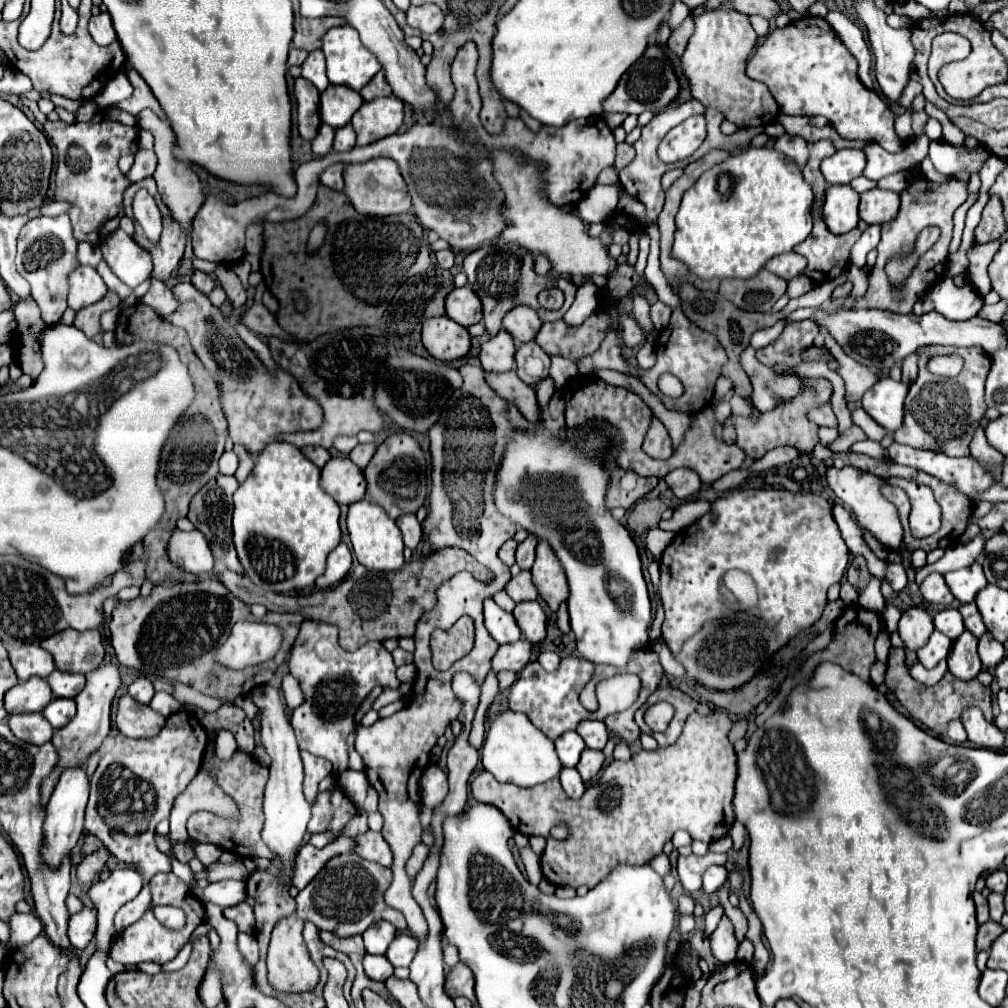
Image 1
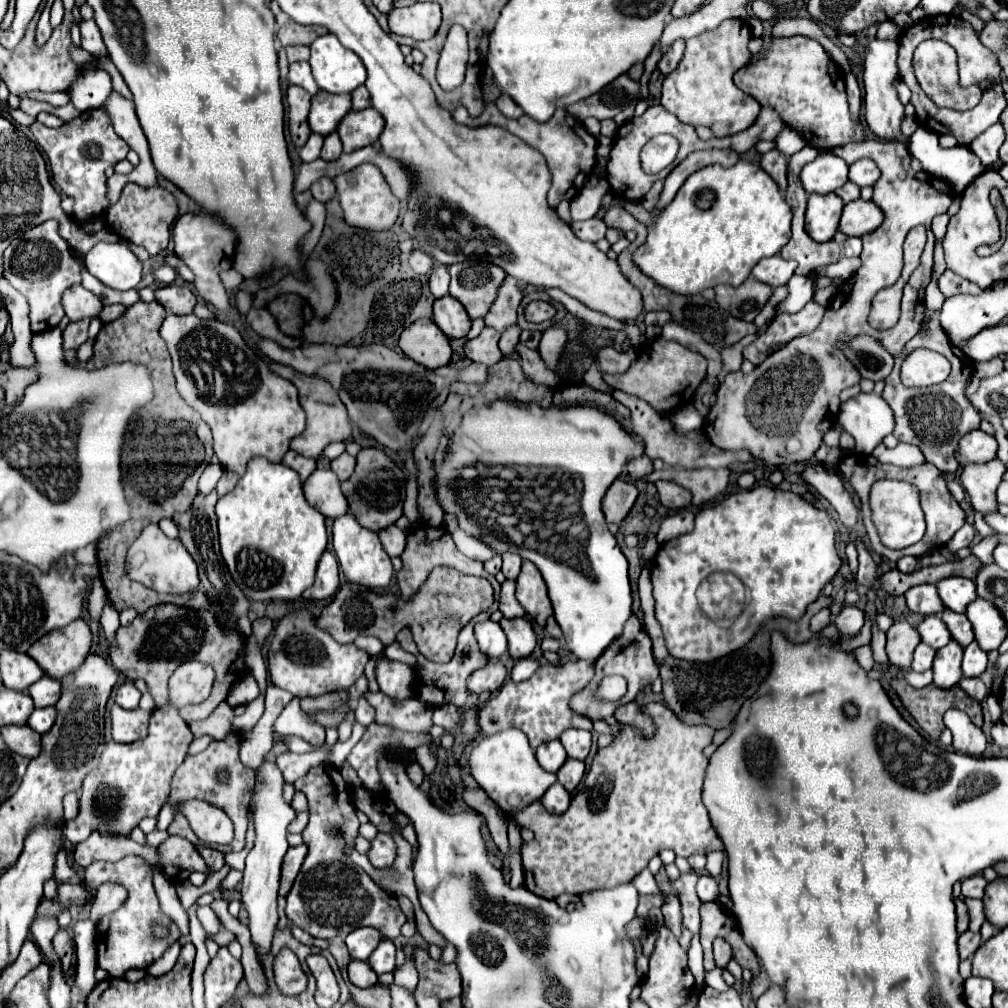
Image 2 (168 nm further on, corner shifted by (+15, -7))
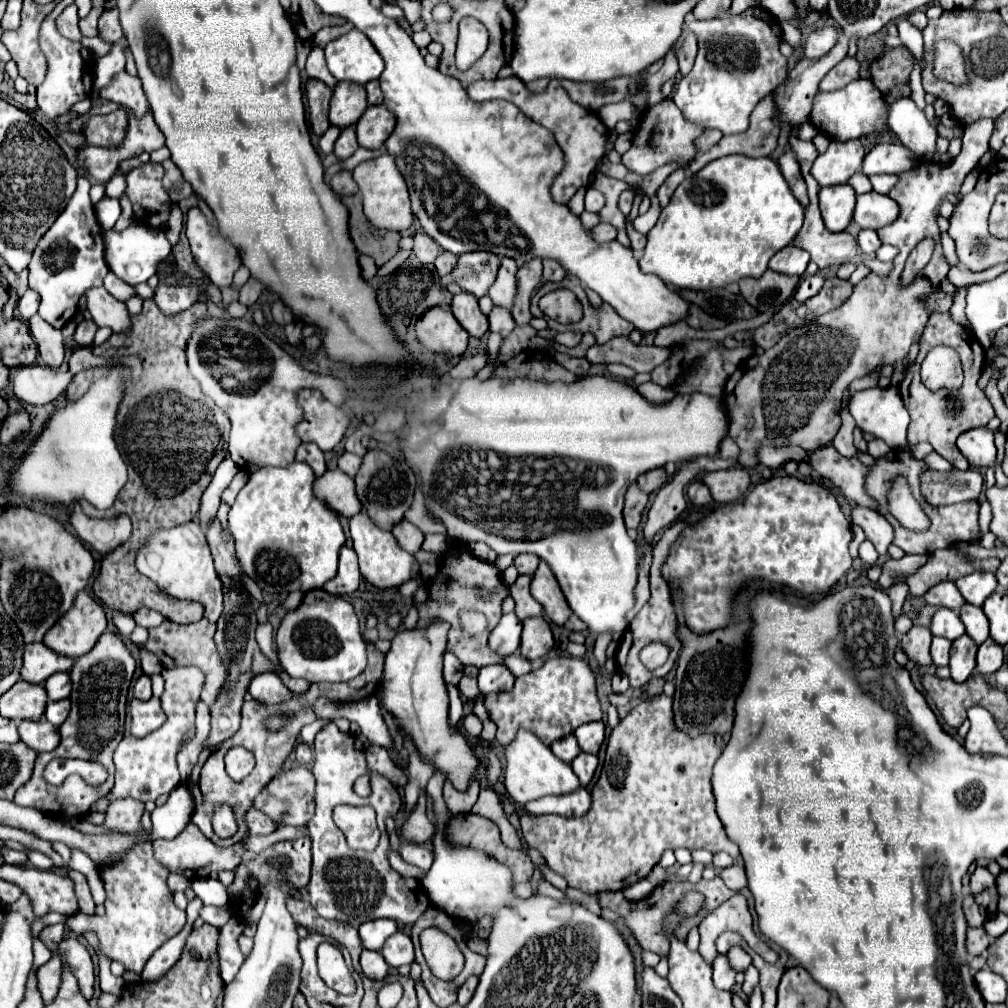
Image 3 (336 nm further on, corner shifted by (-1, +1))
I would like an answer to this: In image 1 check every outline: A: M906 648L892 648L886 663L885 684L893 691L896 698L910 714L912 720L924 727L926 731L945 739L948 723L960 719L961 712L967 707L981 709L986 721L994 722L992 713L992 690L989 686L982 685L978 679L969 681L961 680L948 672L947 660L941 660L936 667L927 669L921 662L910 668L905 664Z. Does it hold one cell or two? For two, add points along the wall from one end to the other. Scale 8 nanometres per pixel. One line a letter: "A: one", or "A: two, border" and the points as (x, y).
A: two, border (910, 668), (909, 673), (919, 683), (927, 686), (935, 684), (948, 672)

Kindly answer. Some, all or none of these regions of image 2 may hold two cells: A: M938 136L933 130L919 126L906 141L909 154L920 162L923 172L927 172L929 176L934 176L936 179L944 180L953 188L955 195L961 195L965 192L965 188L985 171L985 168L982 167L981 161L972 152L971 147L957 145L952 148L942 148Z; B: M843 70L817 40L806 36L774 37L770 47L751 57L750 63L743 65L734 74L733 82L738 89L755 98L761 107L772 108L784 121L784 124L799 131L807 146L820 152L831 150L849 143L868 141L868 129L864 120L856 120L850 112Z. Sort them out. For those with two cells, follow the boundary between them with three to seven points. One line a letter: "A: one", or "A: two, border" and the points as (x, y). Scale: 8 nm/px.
A: one
B: one

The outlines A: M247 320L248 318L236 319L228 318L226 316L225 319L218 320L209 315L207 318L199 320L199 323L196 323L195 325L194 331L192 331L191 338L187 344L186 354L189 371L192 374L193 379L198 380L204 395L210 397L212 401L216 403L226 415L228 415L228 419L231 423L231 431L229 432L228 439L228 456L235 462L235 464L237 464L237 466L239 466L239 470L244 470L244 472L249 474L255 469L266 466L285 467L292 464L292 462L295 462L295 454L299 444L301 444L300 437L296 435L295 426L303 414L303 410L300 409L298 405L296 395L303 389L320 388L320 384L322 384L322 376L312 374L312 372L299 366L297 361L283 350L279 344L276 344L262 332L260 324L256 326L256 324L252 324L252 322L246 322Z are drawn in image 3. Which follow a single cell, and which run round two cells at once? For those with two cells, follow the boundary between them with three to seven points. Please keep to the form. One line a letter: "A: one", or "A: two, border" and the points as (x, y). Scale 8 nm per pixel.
A: one

